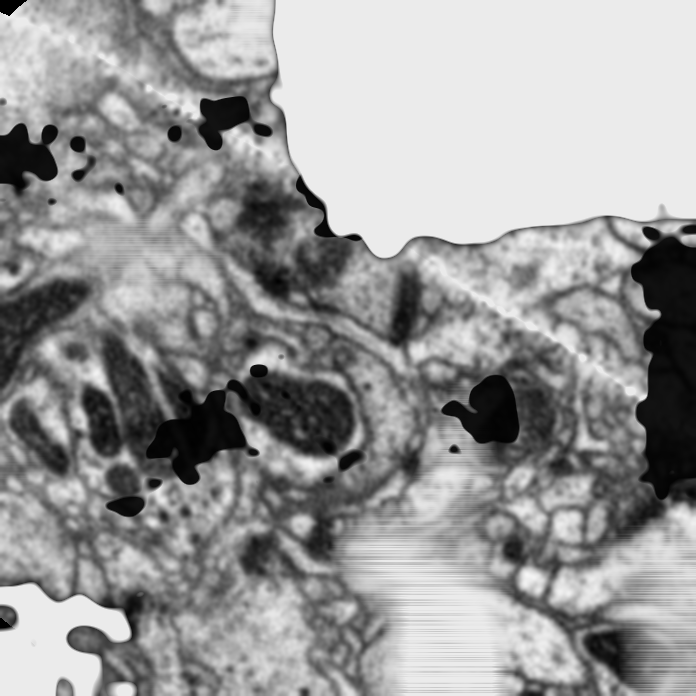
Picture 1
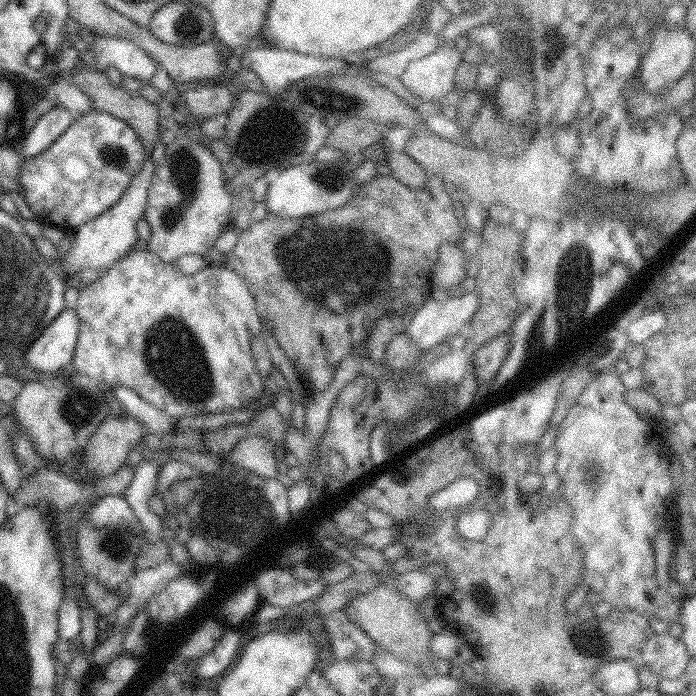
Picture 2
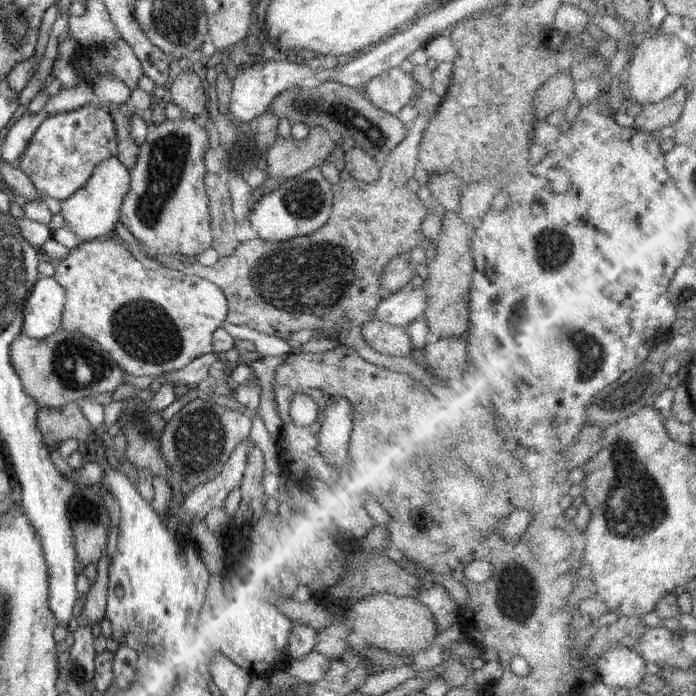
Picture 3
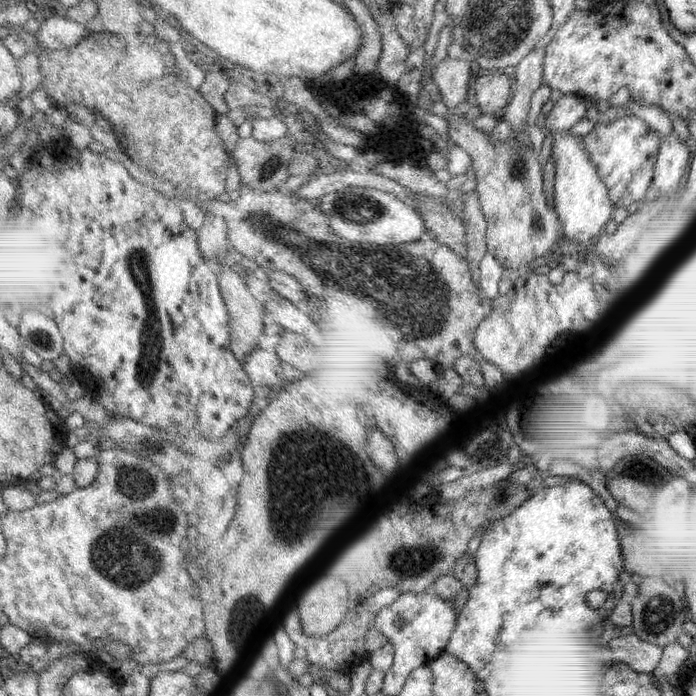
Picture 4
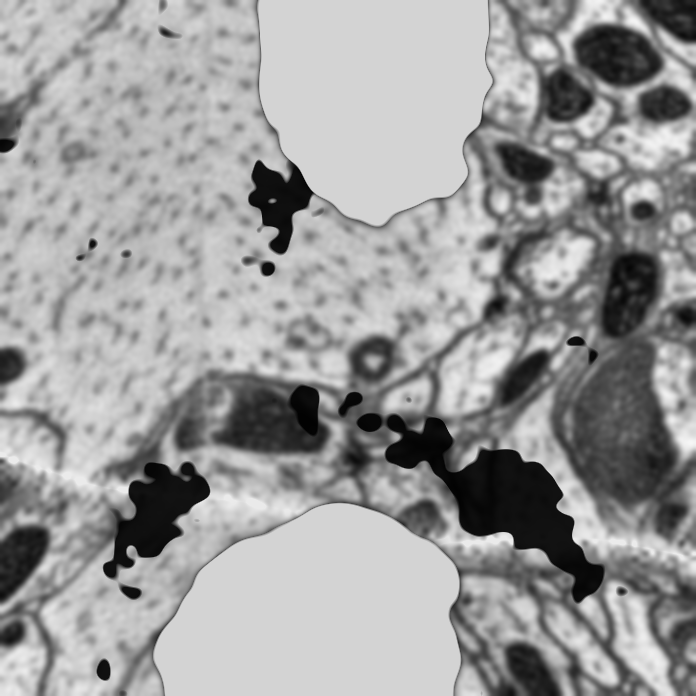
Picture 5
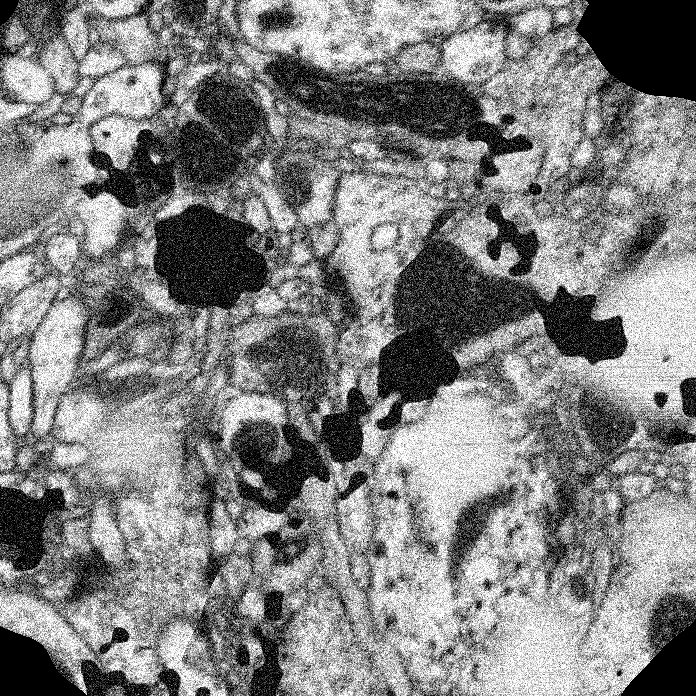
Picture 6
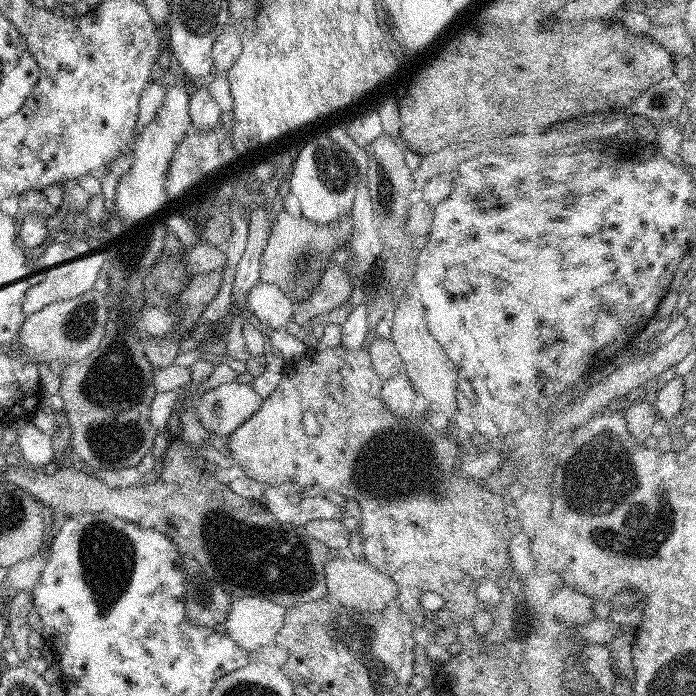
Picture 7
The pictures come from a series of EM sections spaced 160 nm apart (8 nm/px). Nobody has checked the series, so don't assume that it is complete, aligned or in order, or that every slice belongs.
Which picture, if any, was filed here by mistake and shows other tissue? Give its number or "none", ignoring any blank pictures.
5

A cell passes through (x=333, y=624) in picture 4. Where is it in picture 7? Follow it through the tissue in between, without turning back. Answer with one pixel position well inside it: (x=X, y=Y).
(x=359, y=586)

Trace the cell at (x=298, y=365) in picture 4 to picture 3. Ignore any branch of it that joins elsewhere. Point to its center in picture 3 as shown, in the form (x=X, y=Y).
(x=386, y=339)

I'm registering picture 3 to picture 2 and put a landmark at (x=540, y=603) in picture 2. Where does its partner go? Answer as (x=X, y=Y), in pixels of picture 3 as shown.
(x=563, y=610)

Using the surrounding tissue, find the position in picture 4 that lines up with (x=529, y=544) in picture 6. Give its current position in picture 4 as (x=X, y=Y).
(x=104, y=348)

